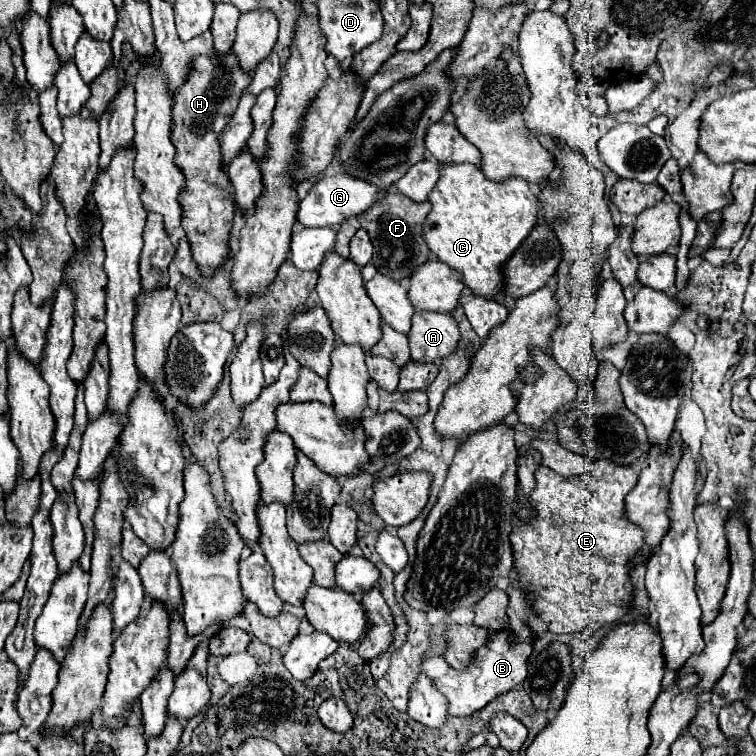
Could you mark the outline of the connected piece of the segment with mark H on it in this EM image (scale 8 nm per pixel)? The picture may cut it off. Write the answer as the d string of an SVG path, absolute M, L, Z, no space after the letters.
M232 53L224 57L216 57L216 61L208 57L196 57L196 73L188 77L188 85L180 93L174 95L174 129L172 141L178 149L176 163L184 169L186 189L180 195L180 203L184 205L184 231L192 245L192 253L204 277L210 277L214 269L228 255L228 239L234 221L234 203L232 203L232 183L226 173L220 173L220 145L218 137L222 129L232 119L242 91L250 85L250 75L236 65L236 57Z

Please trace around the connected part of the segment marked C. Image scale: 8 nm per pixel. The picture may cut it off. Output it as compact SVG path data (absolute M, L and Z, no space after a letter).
M442 165L440 181L436 183L428 199L432 203L432 211L424 221L424 239L428 241L432 253L442 263L460 271L466 287L470 287L474 295L484 299L498 299L506 285L504 265L508 263L512 253L520 247L520 243L528 237L528 233L534 229L538 221L540 201L530 191L528 181L516 177L514 181L496 183L486 179L484 173L474 165Z

